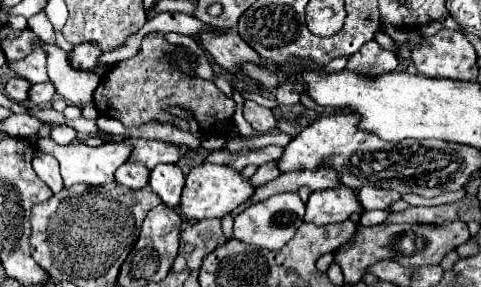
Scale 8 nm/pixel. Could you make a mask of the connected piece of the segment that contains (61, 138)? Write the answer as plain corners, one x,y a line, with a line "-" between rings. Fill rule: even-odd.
67,124
51,130
51,140
55,140
57,144
71,144
75,138
77,138
77,130

